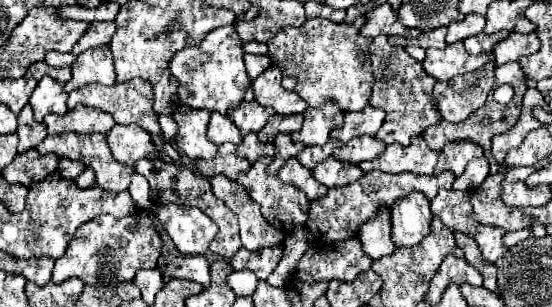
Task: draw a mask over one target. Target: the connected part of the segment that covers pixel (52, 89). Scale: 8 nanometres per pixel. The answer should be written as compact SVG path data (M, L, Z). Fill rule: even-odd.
M47 76L39 80L37 88L31 94L29 104L33 106L35 120L43 120L47 114L65 114L67 112L67 94L57 80Z

